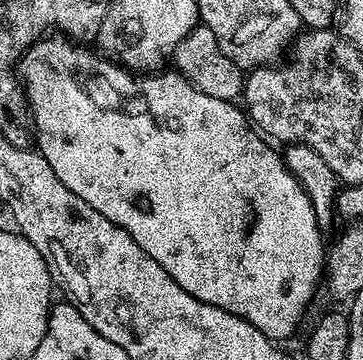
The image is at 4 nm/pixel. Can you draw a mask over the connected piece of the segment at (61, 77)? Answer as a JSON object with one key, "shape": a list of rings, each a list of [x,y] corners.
{"shape":[[[44,35],[20,59],[18,76],[28,98],[35,148],[48,160],[54,175],[62,179],[62,183],[66,183],[66,187],[70,187],[78,199],[86,199],[94,211],[123,227],[130,239],[134,239],[134,243],[138,243],[138,247],[142,247],[142,251],[146,251],[146,255],[150,255],[150,259],[154,259],[154,263],[158,263],[158,267],[162,267],[162,271],[166,271],[166,275],[170,275],[170,279],[174,279],[182,291],[190,291],[194,299],[246,319],[273,342],[283,342],[283,337],[290,336],[299,327],[316,293],[316,284],[319,281],[321,284],[326,273],[325,238],[315,221],[314,209],[306,191],[287,169],[283,156],[275,153],[271,149],[273,146],[253,128],[239,104],[214,99],[214,95],[202,95],[181,73],[153,71],[147,75],[137,75],[123,65],[109,61],[99,52],[91,53],[84,48],[88,47],[63,35]]]}

